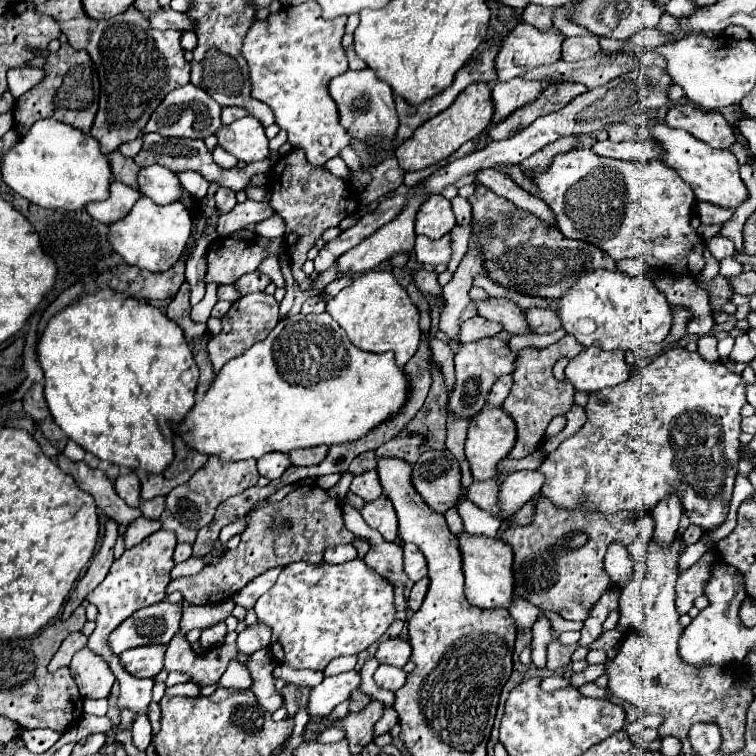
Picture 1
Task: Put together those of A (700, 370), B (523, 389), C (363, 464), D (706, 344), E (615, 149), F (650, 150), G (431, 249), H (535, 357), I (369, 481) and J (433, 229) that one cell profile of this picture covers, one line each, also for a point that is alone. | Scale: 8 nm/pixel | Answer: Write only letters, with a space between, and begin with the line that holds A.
A
B H
C
D
E F
G
I
J

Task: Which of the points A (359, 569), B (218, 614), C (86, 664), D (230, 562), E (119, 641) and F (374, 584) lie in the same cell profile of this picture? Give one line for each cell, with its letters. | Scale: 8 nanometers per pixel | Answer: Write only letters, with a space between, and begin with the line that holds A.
A F
B
C
D
E

